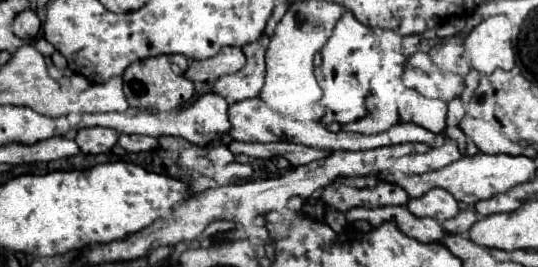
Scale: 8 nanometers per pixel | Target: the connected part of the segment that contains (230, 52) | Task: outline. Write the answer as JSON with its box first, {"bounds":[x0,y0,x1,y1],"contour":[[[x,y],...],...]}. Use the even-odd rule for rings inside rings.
{"bounds":[185,46,245,82],"contour":[[[225,46],[215,56],[205,60],[189,60],[189,68],[185,76],[189,80],[201,80],[201,82],[213,82],[223,74],[233,74],[239,68],[243,68],[245,56],[239,48]]]}

